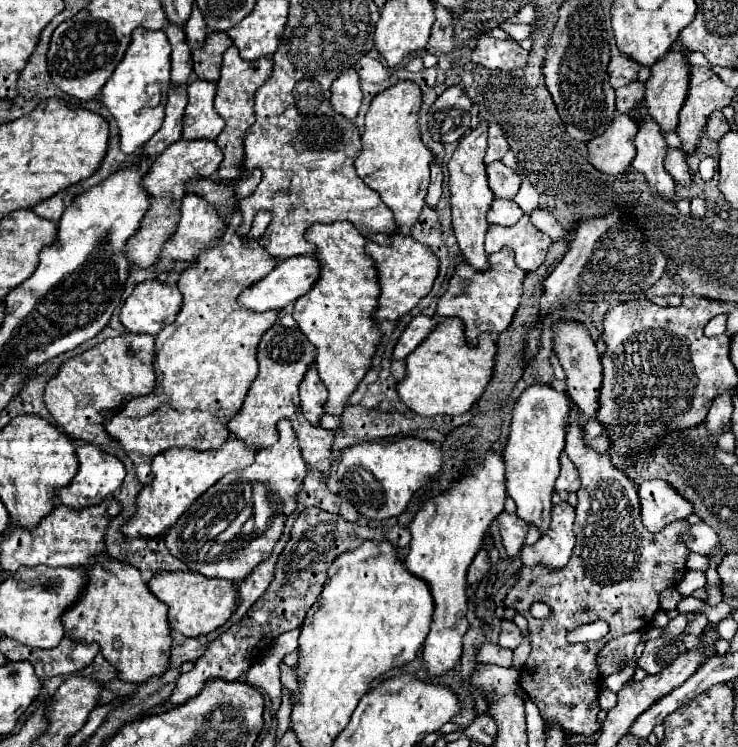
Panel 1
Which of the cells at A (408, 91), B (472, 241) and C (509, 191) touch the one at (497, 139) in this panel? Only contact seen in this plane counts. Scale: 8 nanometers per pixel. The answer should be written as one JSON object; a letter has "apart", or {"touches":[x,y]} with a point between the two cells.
{"A":"apart","B":{"touches":[486,144]},"C":{"touches":[493,161]}}

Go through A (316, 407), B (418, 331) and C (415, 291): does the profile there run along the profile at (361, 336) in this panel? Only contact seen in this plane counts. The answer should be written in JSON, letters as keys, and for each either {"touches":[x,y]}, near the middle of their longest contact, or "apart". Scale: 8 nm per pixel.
{"A":{"touches":[323,384]},"B":"apart","C":{"touches":[376,281]}}

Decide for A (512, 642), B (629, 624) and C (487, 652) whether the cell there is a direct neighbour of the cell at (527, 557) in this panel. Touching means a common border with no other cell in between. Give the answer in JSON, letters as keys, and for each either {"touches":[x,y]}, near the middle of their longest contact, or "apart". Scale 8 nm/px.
{"A":"apart","B":{"touches":[571,551]},"C":"apart"}

